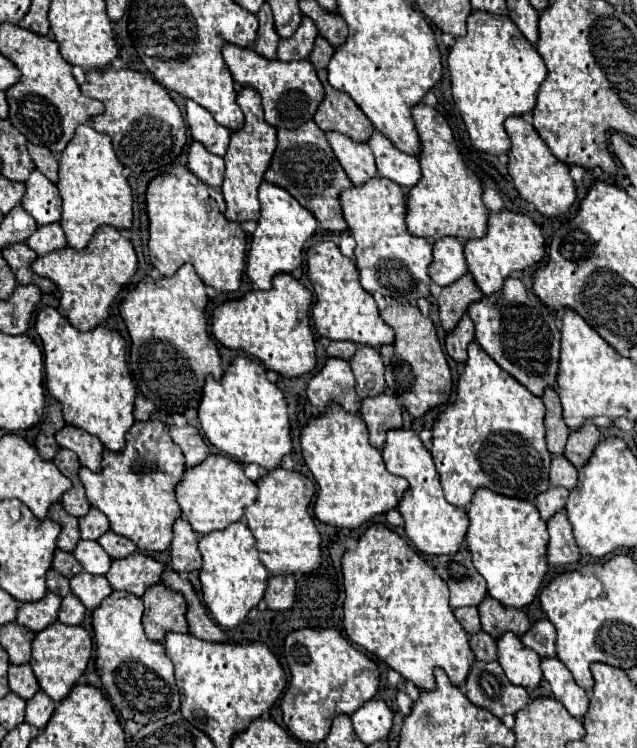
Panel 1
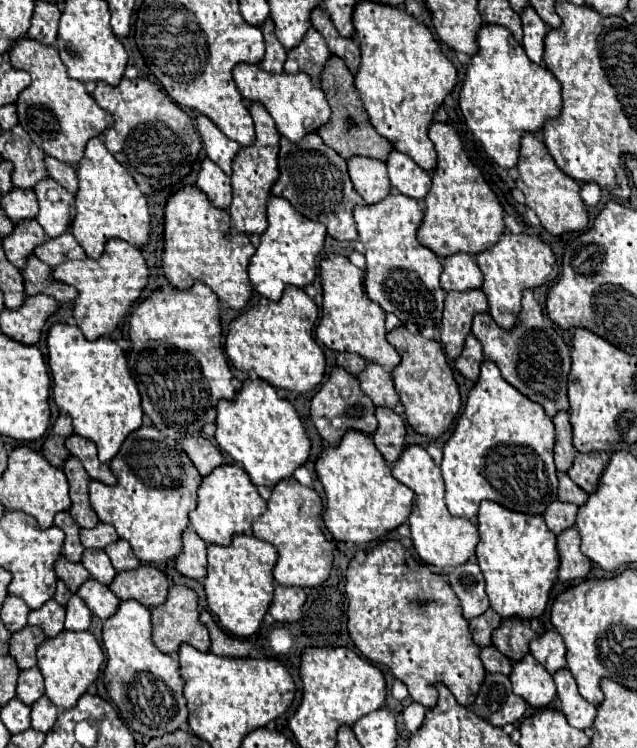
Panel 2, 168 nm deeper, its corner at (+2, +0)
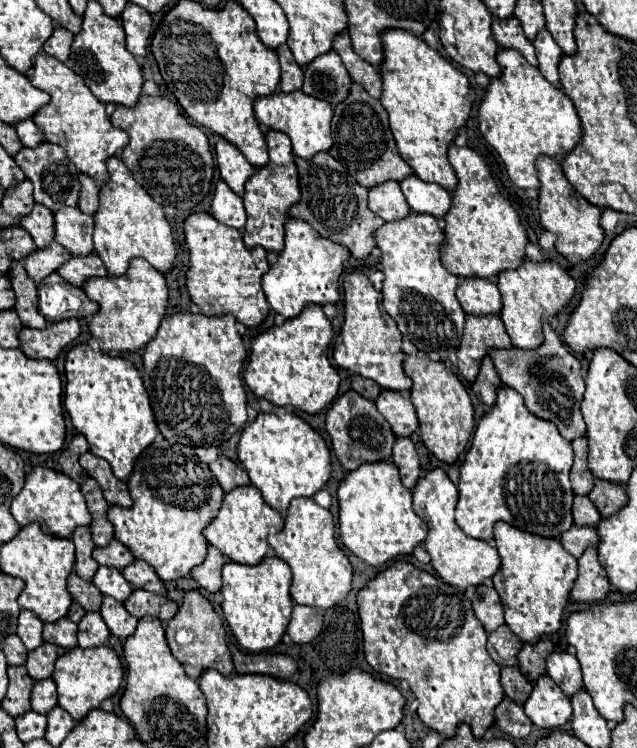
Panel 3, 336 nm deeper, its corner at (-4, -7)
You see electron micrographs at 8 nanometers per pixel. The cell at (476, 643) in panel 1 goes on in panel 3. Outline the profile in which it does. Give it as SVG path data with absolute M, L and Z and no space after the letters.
M502 668L502 686L510 700L524 704L532 692L532 684L522 676L518 668Z

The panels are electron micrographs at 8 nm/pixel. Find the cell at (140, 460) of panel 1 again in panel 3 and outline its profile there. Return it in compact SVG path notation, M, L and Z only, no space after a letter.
M172 444L172 446L160 448L160 450L150 446L136 460L134 472L128 480L128 490L134 500L134 506L132 508L112 506L108 510L108 518L116 530L116 540L120 540L126 548L130 548L130 552L136 560L148 562L154 568L154 572L158 574L158 578L164 582L186 578L190 574L190 570L194 566L202 564L202 560L206 558L208 542L204 540L202 530L218 514L218 508L222 506L222 496L224 496L224 490L220 488L218 480L212 476L210 468L208 468L208 462L214 462L216 456L218 456L218 450L210 448L210 446Z

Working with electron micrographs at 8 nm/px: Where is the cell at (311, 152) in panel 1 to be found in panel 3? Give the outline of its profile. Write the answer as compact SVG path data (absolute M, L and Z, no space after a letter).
M320 152L312 160L296 158L296 166L302 200L290 210L290 216L306 220L320 236L346 246L354 258L368 258L376 246L374 232L384 224L384 220L374 216L368 208L368 188L356 184L328 152Z

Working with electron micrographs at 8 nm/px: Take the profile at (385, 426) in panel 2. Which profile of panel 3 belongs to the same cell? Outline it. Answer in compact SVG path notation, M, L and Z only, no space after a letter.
M396 438L394 450L392 450L392 462L400 470L402 484L408 490L414 490L414 486L422 474L422 468L420 468L420 460L418 460L416 448L410 438Z

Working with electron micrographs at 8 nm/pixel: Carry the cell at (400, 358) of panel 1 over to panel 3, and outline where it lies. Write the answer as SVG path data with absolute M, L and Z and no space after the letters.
M424 352L414 356L406 356L404 372L412 378L414 386L410 392L410 400L416 408L420 420L420 434L426 448L442 462L454 464L460 454L466 450L466 444L474 430L474 408L470 396L458 376L450 374L442 362L430 360Z

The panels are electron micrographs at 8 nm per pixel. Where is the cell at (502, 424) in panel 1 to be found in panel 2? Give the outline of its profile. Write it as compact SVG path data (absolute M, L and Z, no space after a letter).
M484 359L480 365L480 375L474 387L468 391L466 407L456 421L454 433L442 447L442 477L446 485L446 507L456 517L474 519L478 513L480 501L496 501L506 509L520 511L520 513L538 513L542 515L544 509L556 501L556 467L552 461L552 447L554 447L554 425L552 419L540 409L540 405L526 399L520 391L510 387L500 371L492 361Z

